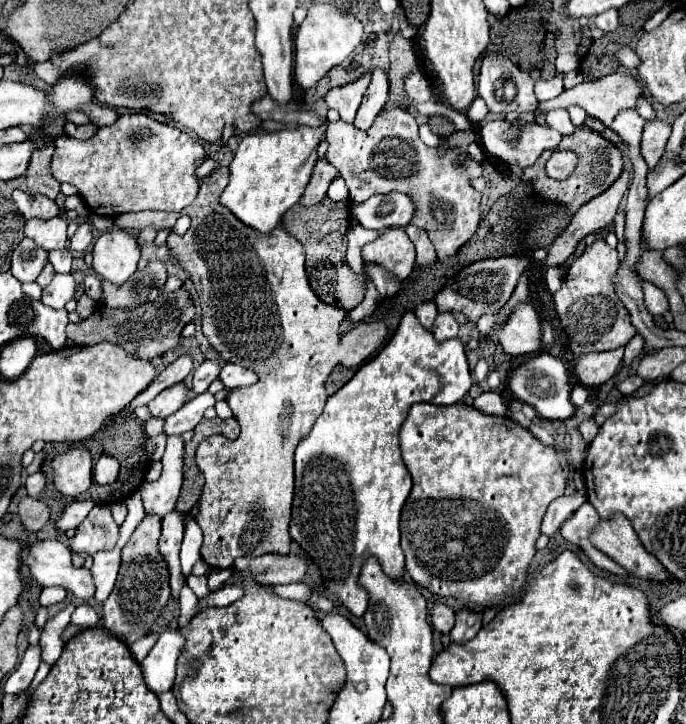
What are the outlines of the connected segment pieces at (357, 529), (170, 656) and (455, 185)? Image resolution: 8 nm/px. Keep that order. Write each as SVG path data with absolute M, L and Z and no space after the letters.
M407 313L391 341L375 357L371 357L347 385L329 397L311 433L297 445L295 499L289 535L307 551L319 571L325 571L325 591L337 595L355 617L363 617L369 603L367 591L359 585L359 571L369 557L375 557L385 575L393 581L403 581L405 573L405 555L399 545L399 515L411 491L411 473L407 473L401 457L399 429L405 423L411 405L451 405L461 401L471 385L463 343L459 339L437 343L435 337L417 321L415 313Z
M167 629L159 635L159 641L141 661L141 671L147 687L161 695L171 691L175 681L175 661L183 647L183 635L177 629Z
M401 107L381 109L375 123L367 131L359 131L345 121L327 121L327 133L325 133L327 141L329 141L327 161L339 169L341 177L345 179L345 183L349 187L353 203L361 203L361 201L367 201L371 195L389 193L389 191L401 191L401 193L411 195L411 199L417 205L417 211L415 211L415 217L411 223L417 225L419 229L427 231L431 243L435 245L439 261L447 261L475 235L475 231L483 219L481 193L469 185L469 179L481 177L481 165L475 159L471 159L469 155L463 157L459 153L459 149L451 149L449 153L439 155L439 151L435 147L427 147L419 139L417 127L419 125L417 125L413 113L407 109L401 109Z

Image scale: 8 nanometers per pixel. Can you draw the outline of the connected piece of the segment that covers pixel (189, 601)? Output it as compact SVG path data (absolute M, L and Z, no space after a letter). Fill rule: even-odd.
M187 581L181 587L179 593L179 603L181 603L181 611L179 611L179 625L187 625L189 619L197 613L197 595L193 593L193 589L187 585Z

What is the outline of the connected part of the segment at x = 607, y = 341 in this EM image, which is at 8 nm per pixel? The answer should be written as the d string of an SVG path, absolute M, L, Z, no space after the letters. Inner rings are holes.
M597 239L569 267L569 273L563 279L559 293L553 297L557 315L569 337L569 347L575 355L625 347L637 333L635 327L631 325L631 319L627 317L627 309L623 309L623 303L619 301L611 285L611 277L617 267L619 267L617 251L611 249L605 243L605 239Z

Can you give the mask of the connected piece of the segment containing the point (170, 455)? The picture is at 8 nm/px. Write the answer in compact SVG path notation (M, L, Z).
M181 435L167 437L161 477L155 483L141 485L145 513L155 513L159 517L165 517L171 509L175 509L179 489L183 485L183 459L185 459L183 437Z

